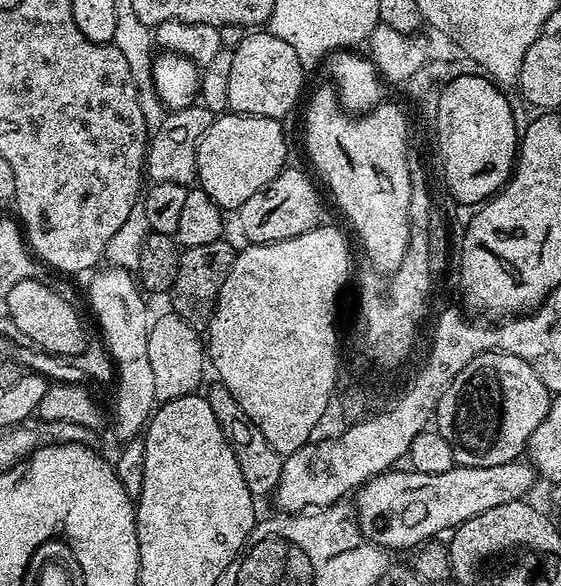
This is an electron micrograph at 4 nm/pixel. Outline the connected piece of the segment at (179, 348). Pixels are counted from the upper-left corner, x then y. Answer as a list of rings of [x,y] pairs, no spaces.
[[[173,312],[153,319],[149,327],[147,346],[150,351],[155,398],[159,403],[193,395],[202,380],[202,366],[206,364],[204,342],[199,331]]]

